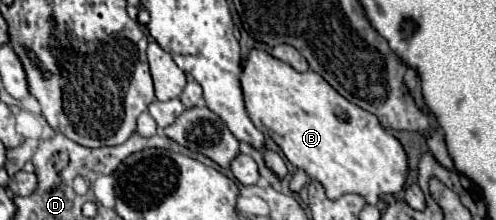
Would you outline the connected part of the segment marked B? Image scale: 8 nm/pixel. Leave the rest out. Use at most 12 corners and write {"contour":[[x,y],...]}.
{"contour":[[252,50],[246,112],[330,200],[404,190],[408,156],[316,72]]}

